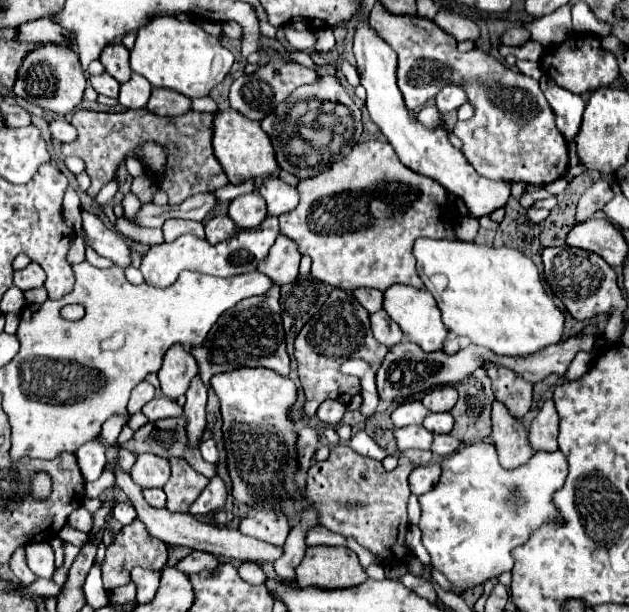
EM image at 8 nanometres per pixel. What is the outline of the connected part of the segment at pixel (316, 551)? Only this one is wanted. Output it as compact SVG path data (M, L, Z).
M307 547L303 561L295 569L297 585L341 589L355 587L367 579L357 555L345 547Z

